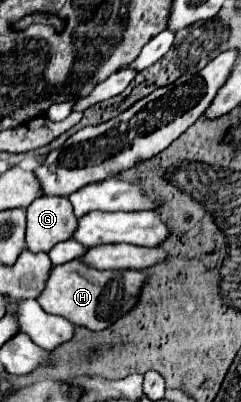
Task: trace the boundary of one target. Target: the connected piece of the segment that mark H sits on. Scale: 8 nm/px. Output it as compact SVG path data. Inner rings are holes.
M69 261L55 265L45 281L45 289L39 293L39 305L53 315L61 315L75 325L101 331L125 315L137 301L139 289L147 275L137 269L119 269L119 271L97 271L81 261Z

